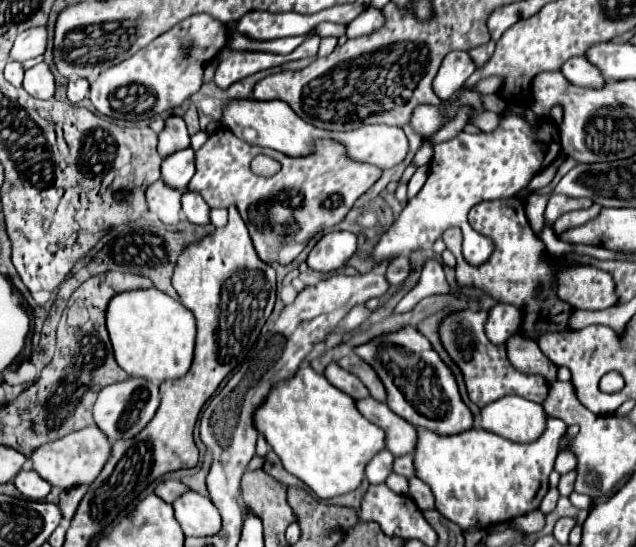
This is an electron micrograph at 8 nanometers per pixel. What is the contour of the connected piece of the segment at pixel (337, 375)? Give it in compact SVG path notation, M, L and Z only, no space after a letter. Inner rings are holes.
M331 362L327 368L325 368L325 378L339 390L343 390L345 394L349 394L353 400L359 400L359 398L367 398L369 396L369 390L363 386L363 382L353 376L351 372L339 368L335 362Z

